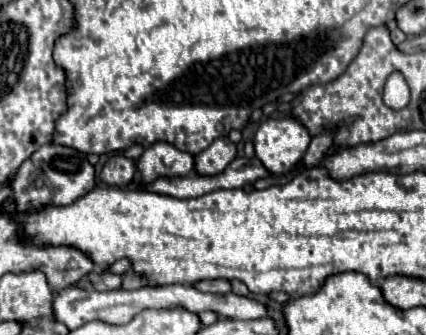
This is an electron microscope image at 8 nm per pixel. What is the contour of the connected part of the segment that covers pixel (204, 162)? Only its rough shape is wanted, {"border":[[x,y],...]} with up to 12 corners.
{"border":[[218,138],[196,154],[196,172],[220,174],[236,146]]}

